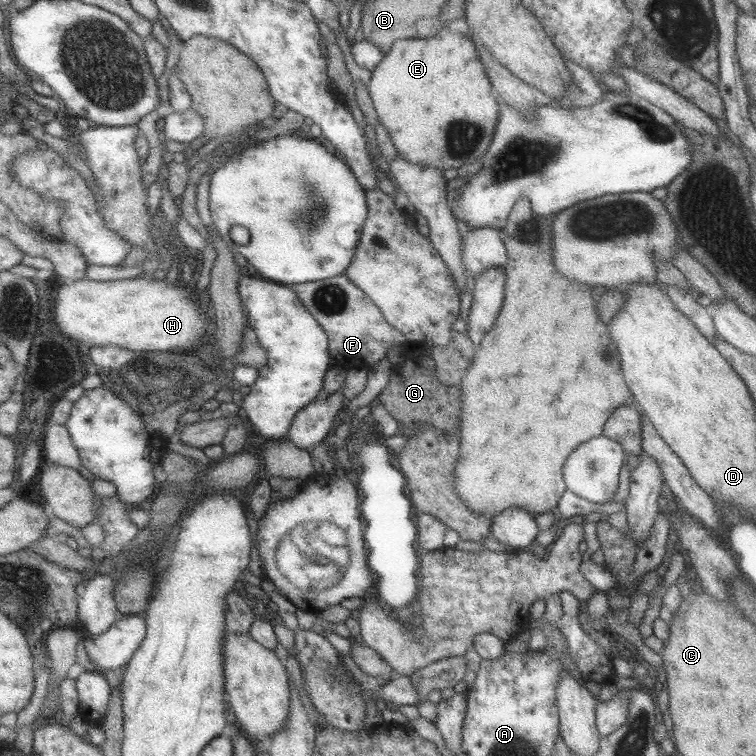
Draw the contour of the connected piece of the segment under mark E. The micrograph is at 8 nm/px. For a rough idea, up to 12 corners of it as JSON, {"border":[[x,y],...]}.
{"border":[[470,33],[395,40],[369,93],[395,154],[457,169],[500,101]]}

